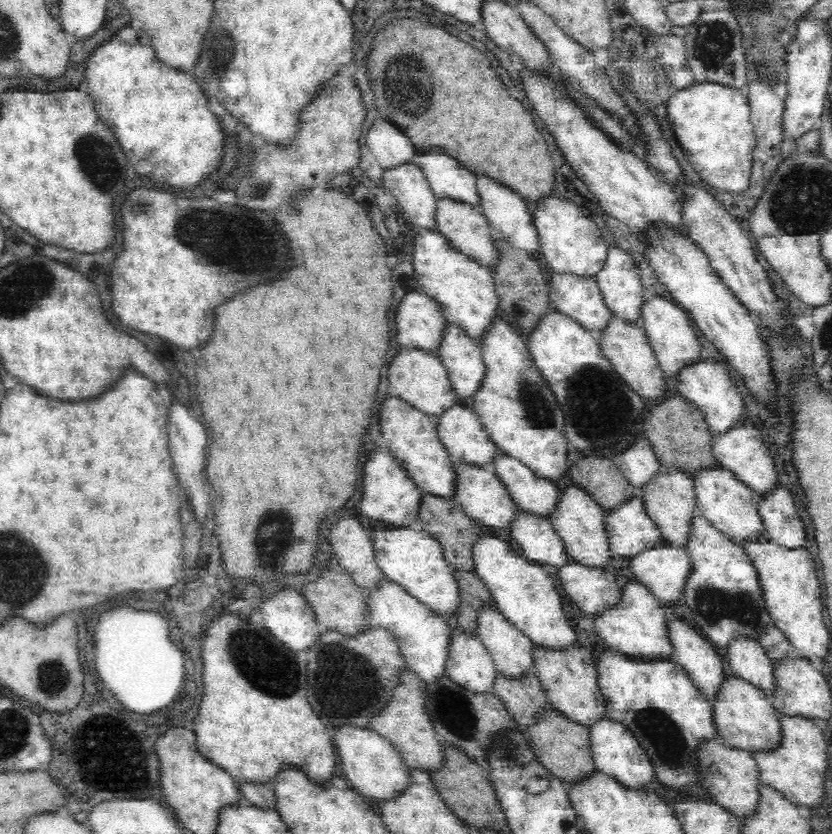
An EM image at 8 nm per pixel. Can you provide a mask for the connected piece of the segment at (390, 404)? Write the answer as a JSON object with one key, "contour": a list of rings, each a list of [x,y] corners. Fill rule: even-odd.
{"contour":[[[386,396],[378,408],[378,426],[382,438],[388,444],[388,452],[395,462],[415,482],[423,493],[428,492],[442,498],[454,496],[455,472],[446,448],[440,443],[436,422],[429,414],[419,411],[409,402],[396,396]]]}

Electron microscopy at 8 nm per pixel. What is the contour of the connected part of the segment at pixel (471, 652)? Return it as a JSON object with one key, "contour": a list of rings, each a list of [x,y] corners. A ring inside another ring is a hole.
{"contour":[[[462,627],[450,631],[444,672],[458,685],[474,691],[490,691],[495,666],[490,653],[476,634]]]}

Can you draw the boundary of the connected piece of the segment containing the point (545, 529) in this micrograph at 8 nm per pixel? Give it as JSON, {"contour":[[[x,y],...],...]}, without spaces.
{"contour":[[[518,511],[506,531],[522,548],[525,559],[556,568],[568,563],[563,542],[546,516]]]}

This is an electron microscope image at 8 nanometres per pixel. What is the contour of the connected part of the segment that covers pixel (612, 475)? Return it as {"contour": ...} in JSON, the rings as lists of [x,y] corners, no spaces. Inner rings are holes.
{"contour":[[[586,456],[567,470],[570,480],[592,496],[598,507],[609,511],[636,494],[634,487],[608,458]]]}

